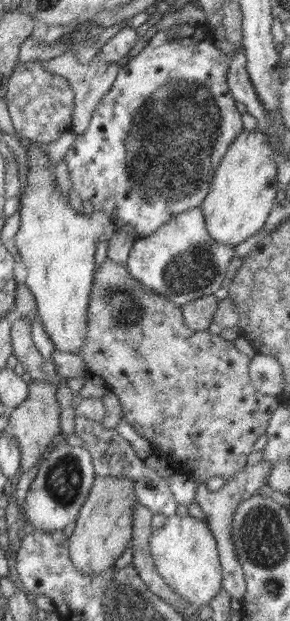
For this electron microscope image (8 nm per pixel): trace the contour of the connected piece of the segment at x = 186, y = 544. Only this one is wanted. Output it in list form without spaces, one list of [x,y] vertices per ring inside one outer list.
[[[174,514],[166,523],[156,528],[150,537],[150,555],[163,580],[174,593],[188,601],[190,605],[210,605],[218,591],[222,591],[222,570],[215,538],[206,523],[192,516],[181,517]]]

